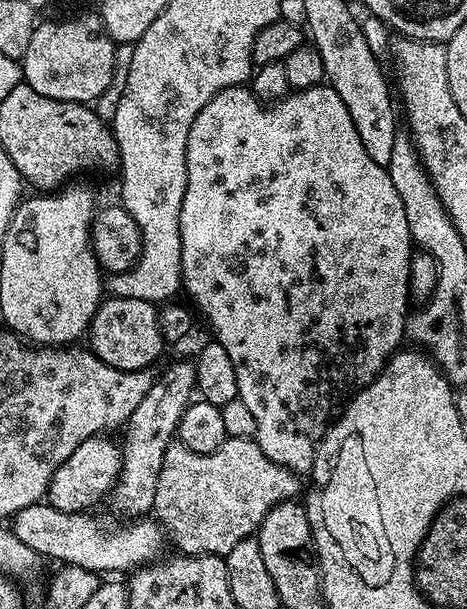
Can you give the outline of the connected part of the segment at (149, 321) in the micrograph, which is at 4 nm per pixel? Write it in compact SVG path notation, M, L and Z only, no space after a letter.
M113 296L106 299L93 316L93 322L87 333L88 347L94 356L107 366L124 372L139 372L148 369L167 348L161 337L161 317L154 301Z

